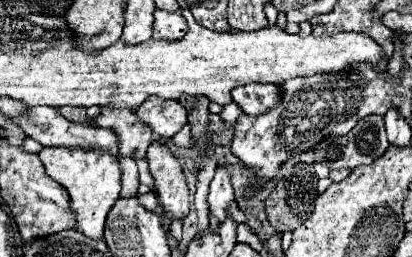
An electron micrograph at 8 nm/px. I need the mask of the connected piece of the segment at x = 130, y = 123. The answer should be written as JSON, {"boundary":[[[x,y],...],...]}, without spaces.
{"boundary":[[[102,107],[101,113],[94,121],[98,127],[109,127],[117,131],[117,136],[119,141],[121,141],[119,153],[137,161],[141,183],[149,185],[151,191],[155,193],[153,175],[151,175],[149,163],[147,163],[147,147],[153,141],[153,131],[149,131],[149,127],[145,127],[137,119],[137,115],[127,108],[114,109]]]}

